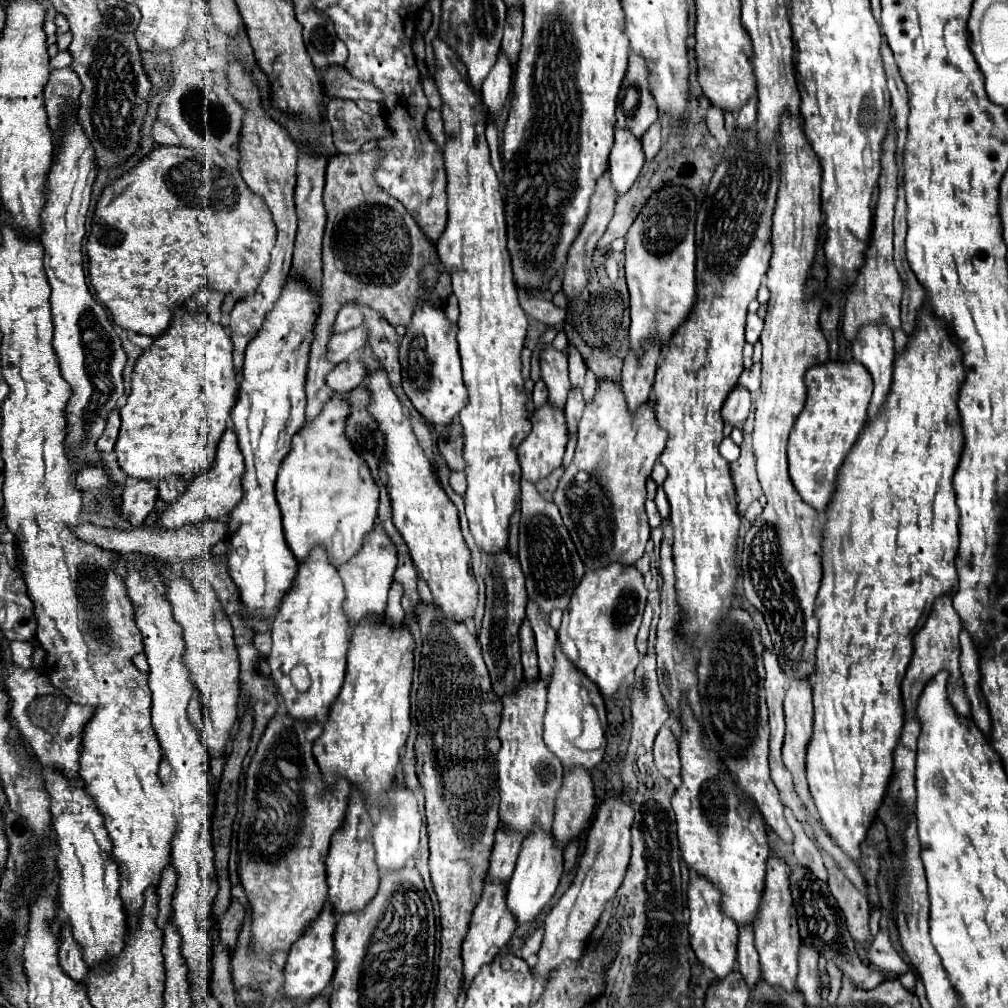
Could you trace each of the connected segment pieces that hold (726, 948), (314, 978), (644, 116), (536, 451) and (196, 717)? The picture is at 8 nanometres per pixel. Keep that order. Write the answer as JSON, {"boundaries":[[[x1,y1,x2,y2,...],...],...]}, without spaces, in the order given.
{"boundaries":[[[692,876,688,886,688,910,690,910,690,944,696,952,698,960,708,966,718,978,728,976,736,964,736,942,738,942,738,926,732,918,722,914,720,908,720,890,708,882,704,876]],[[326,904,324,910,318,914,316,920,312,920,312,924,302,932,302,936,292,944,286,966,284,966,284,976,286,976,286,984,284,984,284,994,288,998,302,998,304,1002,308,1002,310,998,322,994,328,988,328,982,332,978,332,970,334,970,334,934,336,930,336,914,332,912,332,906]],[[630,54,628,70,620,86,616,106,616,128,626,128,642,136,658,120,658,106,648,88,648,66,638,54]],[[550,402,536,408,530,416,530,422,532,422,532,430,518,446,518,458,522,466,522,478,526,478,528,482,536,482,540,478,546,478,552,470,556,470,562,464,564,448,568,442,568,428,564,420,564,410]],[[191,698,188,704,188,718,192,722,192,726,200,732,202,726,202,710,200,710,200,702,198,698]]]}

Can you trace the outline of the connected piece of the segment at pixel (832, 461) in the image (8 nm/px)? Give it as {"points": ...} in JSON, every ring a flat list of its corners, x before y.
{"points":[[828,360,812,366,804,380,808,398,788,438,790,478,802,500,814,506,814,510,824,512,824,504,828,504,834,490,838,468,842,466,844,456,854,446,868,418,872,376,856,360]]}

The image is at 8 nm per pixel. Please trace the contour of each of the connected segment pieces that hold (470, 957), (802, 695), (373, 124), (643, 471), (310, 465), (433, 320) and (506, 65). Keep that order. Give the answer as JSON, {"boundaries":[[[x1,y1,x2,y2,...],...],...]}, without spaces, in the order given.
{"boundaries":[[[486,882,480,902,476,904,470,920,470,930,462,944,462,960,464,960,464,988,468,988,470,980,478,974,478,970,492,962,494,956,508,944,510,936,518,928,516,918,510,914,506,904,506,884,504,882]],[[794,680,794,682,790,682,790,686,786,690,786,698,784,698,784,714,786,714,786,736,784,736,782,758,784,758,786,768,794,776,794,790,796,790,796,794,804,802,808,814,820,822,820,816,816,812,816,806,814,806,810,790,808,790,808,782,806,782,806,746,808,746,810,738,812,738,812,722,814,722,812,690,810,690,810,682,808,680,804,680,804,682,802,680]],[[332,98,326,108,326,116,332,127,334,146,342,154,358,152,364,142,378,140,388,134,382,118,372,118,370,114,358,110,358,106,350,100]],[[598,378,596,394,578,422,574,460,560,476,554,492,554,504,586,568,600,568,610,562,634,564,644,554,650,534,644,510,646,480,664,444,666,432,656,420,654,402,644,402,636,412,630,412,622,386,610,378]],[[330,398,320,414,292,438,292,448,278,470,276,498,282,510,284,536,296,560,304,560,314,546,324,544,330,562,340,566,358,552,364,534,376,524,378,486,368,464,346,436,348,412,350,402,346,398]],[[422,300,406,334,400,342,400,364,402,364,402,386,414,408,432,424,448,424,468,404,468,390,462,382,462,368,456,342,456,324,432,302]],[[500,52,494,68,490,70,488,78,482,84,482,98,484,104,488,106,490,118,494,118,502,110,506,96,510,92,510,84,512,84,512,62,504,52]]]}

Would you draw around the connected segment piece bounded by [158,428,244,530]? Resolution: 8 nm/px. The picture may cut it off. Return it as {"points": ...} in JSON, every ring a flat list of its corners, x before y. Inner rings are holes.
{"points":[[228,428,220,439,218,450,216,450,216,464,206,474,200,474,192,482,188,482,186,492,178,498,178,502,174,502,172,506,166,508,158,526,164,526,168,530,178,530,186,524,196,524,204,518,224,520,234,510,234,506,240,502,242,476,244,476,244,456,240,454,236,432,232,428]]}

